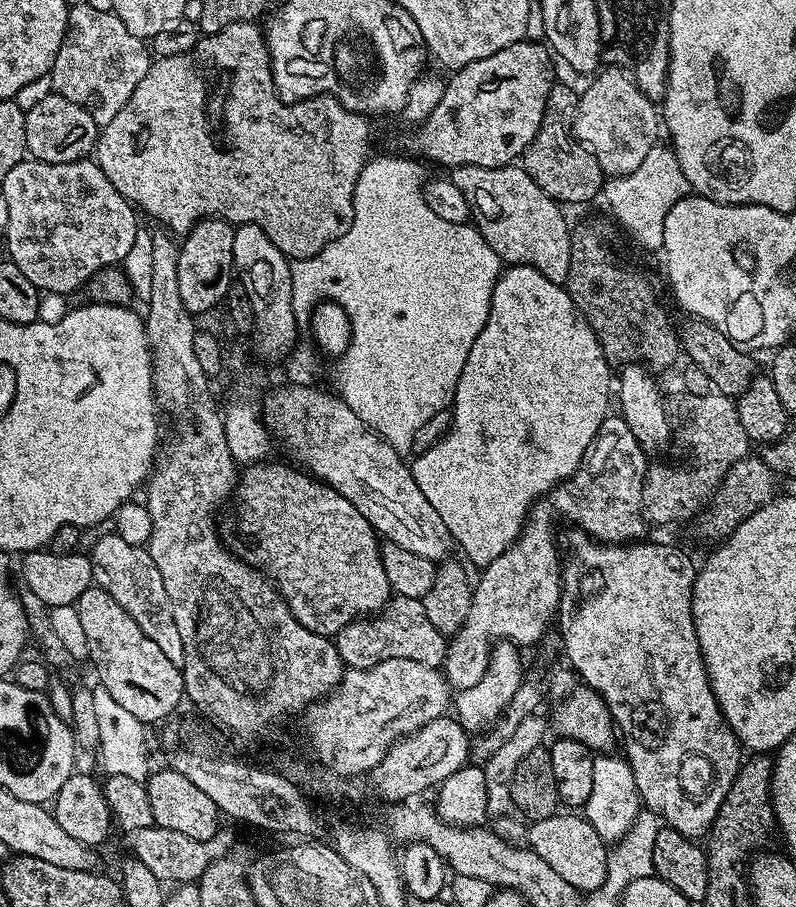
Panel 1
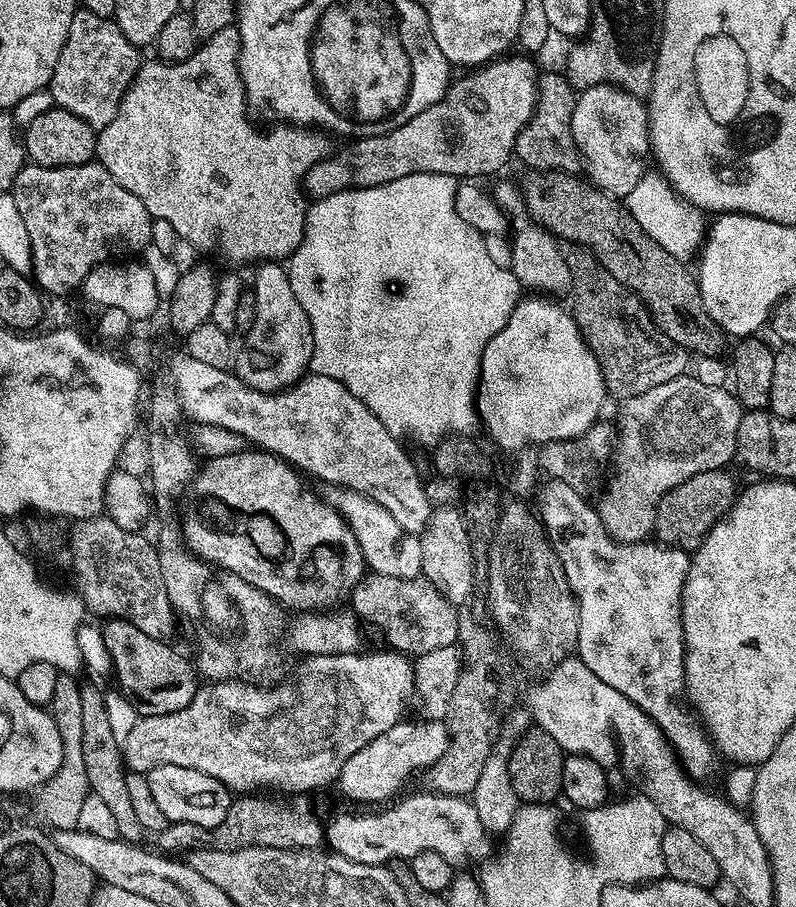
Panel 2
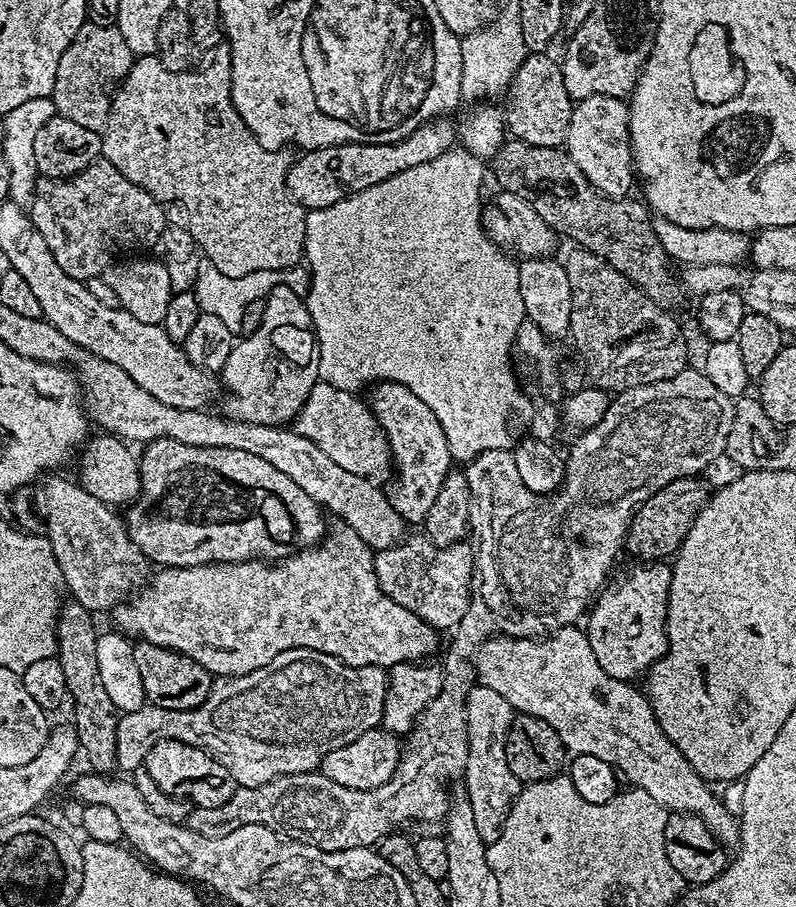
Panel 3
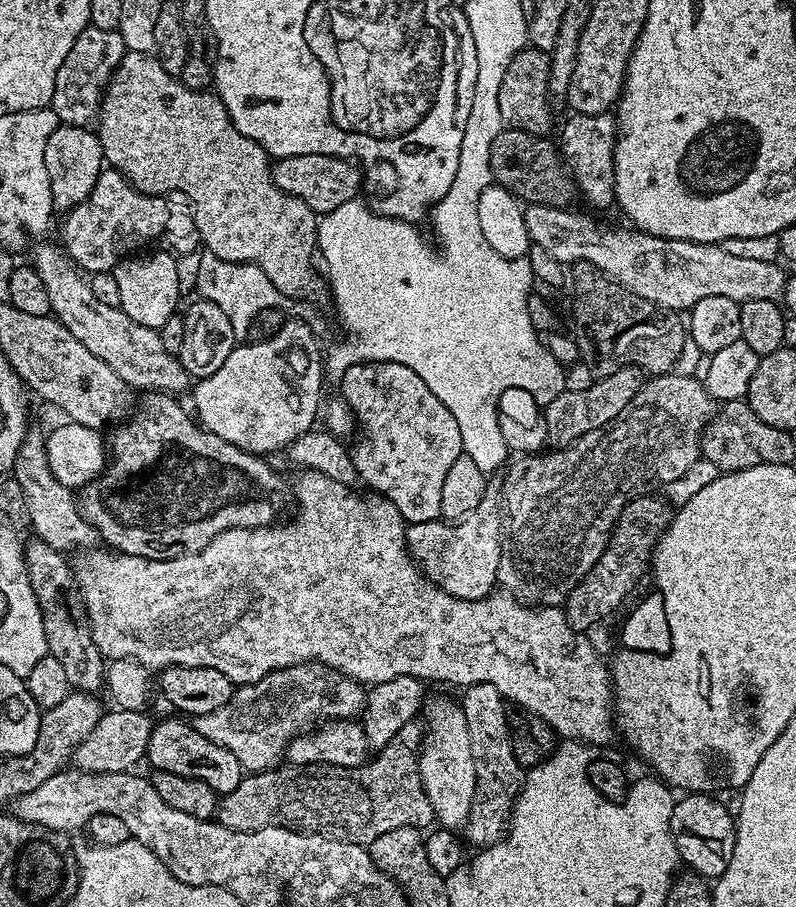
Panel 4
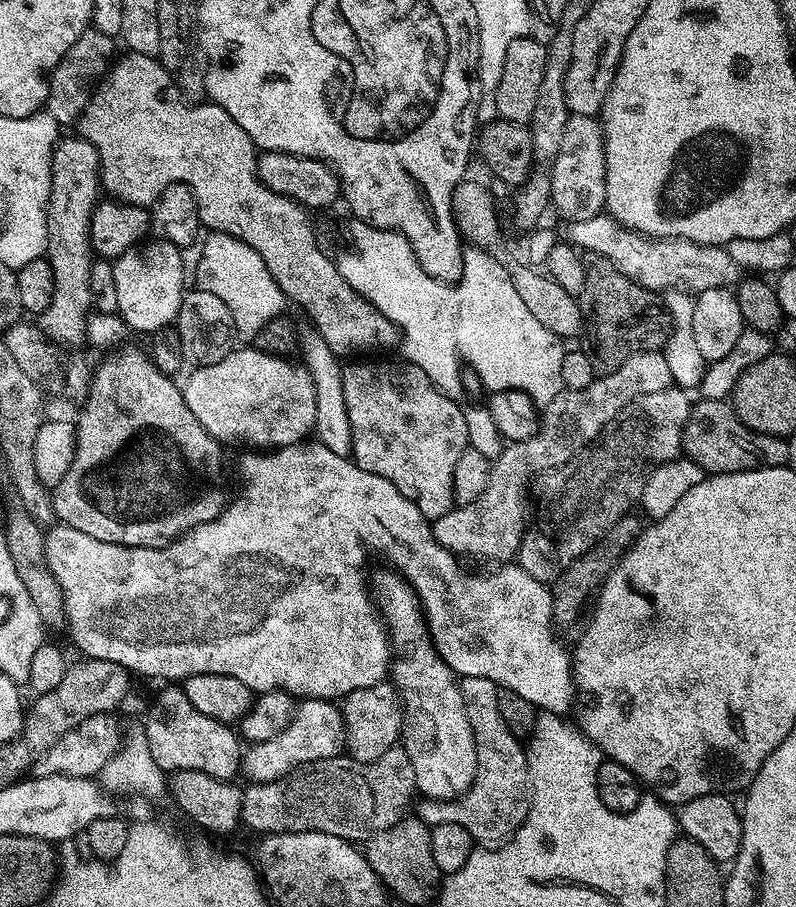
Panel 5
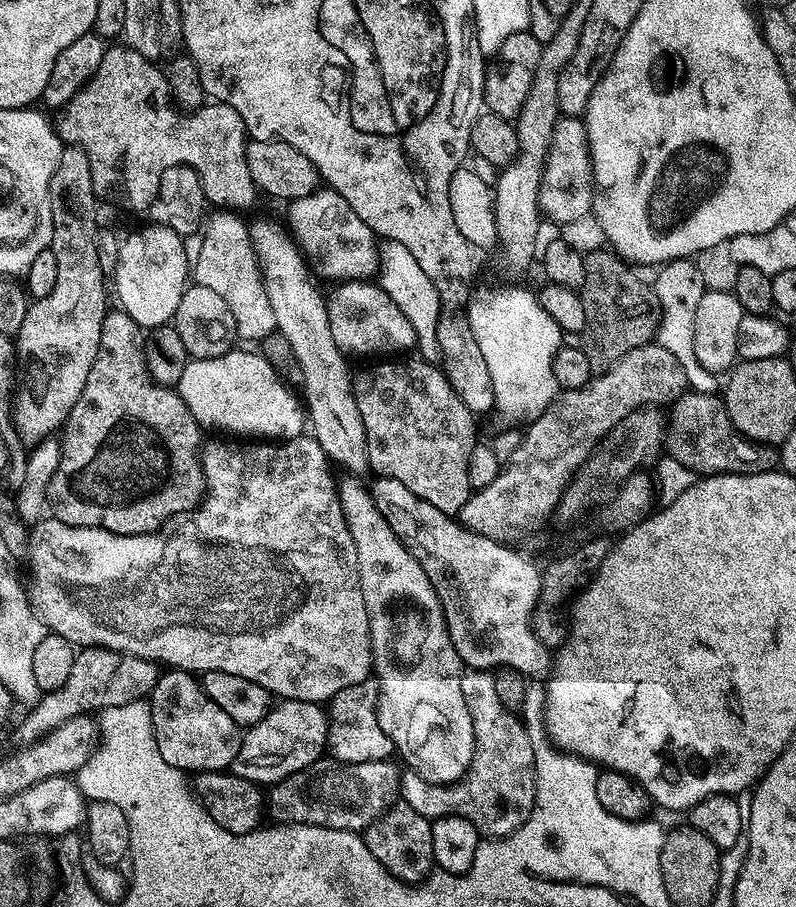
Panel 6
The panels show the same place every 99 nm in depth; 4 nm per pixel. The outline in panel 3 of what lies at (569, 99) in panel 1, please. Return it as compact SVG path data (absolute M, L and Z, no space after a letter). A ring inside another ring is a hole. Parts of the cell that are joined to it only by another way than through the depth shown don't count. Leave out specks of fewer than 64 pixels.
M533 52L518 66L514 78L508 83L506 99L508 108L503 109L506 132L513 140L521 140L530 146L546 146L547 148L561 147L568 139L570 130L570 114L573 101L570 94L566 94L566 82L562 78L561 61L552 57L548 52Z

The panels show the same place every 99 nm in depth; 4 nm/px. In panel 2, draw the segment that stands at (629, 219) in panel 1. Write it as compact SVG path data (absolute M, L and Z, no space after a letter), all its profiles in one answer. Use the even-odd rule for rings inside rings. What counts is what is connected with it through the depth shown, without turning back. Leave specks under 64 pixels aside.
M645 171L638 186L634 186L634 190L630 190L630 194L626 197L626 207L634 222L658 246L662 246L666 254L674 254L674 258L688 262L701 247L702 237L706 232L705 213L694 207L689 200L683 200L659 171Z

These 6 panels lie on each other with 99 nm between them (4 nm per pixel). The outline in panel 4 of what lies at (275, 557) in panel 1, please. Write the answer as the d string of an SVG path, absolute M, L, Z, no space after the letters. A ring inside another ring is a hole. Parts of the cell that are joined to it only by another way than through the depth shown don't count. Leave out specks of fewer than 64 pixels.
M144 392L140 400L140 413L129 415L119 426L113 427L112 440L107 441L106 467L96 479L84 485L78 492L78 503L80 513L90 522L90 526L95 530L97 537L101 541L105 540L109 549L117 552L125 552L127 556L137 556L138 558L150 558L151 560L169 560L178 558L186 552L197 552L205 548L212 539L226 530L235 528L266 528L275 525L281 519L288 500L290 504L290 484L283 480L270 465L265 457L260 454L253 454L218 438L218 434L208 432L201 428L199 423L190 415L189 409L179 404L175 395L167 392Z

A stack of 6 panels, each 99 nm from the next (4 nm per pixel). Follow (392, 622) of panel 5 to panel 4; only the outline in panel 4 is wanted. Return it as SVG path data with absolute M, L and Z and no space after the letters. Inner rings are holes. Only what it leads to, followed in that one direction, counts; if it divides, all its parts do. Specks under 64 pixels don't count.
M436 696L427 701L422 708L422 739L418 753L420 761L420 784L424 788L426 798L430 798L430 806L435 823L441 829L460 830L468 821L470 806L474 802L476 789L476 759L472 753L470 730L466 726L466 714L460 709L459 703L447 700L444 696Z

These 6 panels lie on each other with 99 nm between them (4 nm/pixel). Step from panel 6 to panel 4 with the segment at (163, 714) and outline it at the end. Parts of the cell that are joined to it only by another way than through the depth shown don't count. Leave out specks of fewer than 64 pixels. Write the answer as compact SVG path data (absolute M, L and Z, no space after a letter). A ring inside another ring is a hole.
M184 718L176 719L180 720L153 723L146 753L147 763L152 763L151 767L158 772L169 772L178 774L182 778L194 778L198 782L206 782L206 786L210 786L210 790L218 794L227 794L230 790L234 790L234 786L238 786L238 782L246 775L238 758L234 758L230 750L210 742L210 738L206 738L196 729L195 723Z

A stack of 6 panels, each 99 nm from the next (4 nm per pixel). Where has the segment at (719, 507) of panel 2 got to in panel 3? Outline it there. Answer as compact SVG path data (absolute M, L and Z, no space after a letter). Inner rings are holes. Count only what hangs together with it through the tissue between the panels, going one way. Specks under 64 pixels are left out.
M695 477L676 479L651 495L631 519L625 540L627 555L634 556L639 563L659 563L671 557L685 540L709 495L707 487Z

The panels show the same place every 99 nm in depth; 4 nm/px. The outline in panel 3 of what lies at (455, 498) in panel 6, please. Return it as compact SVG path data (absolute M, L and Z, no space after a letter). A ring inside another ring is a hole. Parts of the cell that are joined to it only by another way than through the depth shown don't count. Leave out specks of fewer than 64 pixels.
M381 382L371 389L372 413L378 418L388 439L392 452L391 467L396 468L396 481L390 488L390 499L394 510L402 517L405 525L423 525L430 506L437 501L438 490L446 480L448 472L454 468L452 451L446 442L446 434L438 418L426 402L401 384Z

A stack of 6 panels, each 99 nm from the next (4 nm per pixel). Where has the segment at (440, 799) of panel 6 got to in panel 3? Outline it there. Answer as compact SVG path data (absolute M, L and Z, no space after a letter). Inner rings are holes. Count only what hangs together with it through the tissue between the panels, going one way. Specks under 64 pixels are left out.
M474 686L469 691L465 702L466 726L468 727L468 757L464 767L462 784L465 784L466 795L470 806L474 806L474 823L478 826L478 835L482 837L485 846L498 842L502 834L502 826L506 826L506 818L516 801L516 795L520 793L521 783L510 774L510 766L506 766L506 738L512 725L514 709L498 690L490 690L483 686Z

